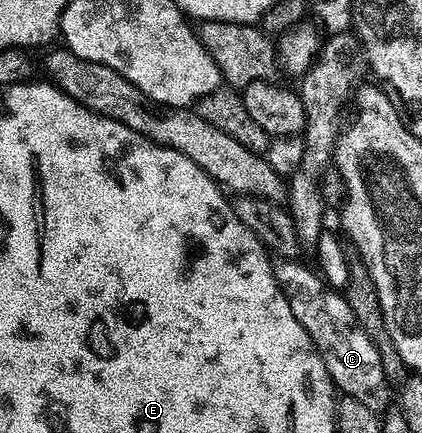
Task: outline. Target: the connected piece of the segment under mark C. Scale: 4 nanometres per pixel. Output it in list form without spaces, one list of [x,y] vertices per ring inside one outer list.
[[[281,260],[275,266],[277,283],[287,304],[291,304],[291,312],[295,312],[295,320],[299,320],[311,336],[327,372],[333,377],[334,387],[344,397],[359,400],[359,404],[376,412],[388,411],[391,383],[385,376],[380,352],[361,330],[344,293],[329,289],[320,273],[310,270],[301,260]]]

